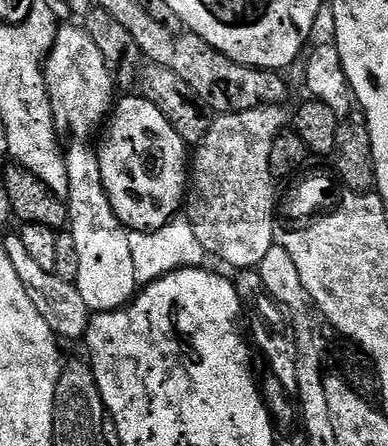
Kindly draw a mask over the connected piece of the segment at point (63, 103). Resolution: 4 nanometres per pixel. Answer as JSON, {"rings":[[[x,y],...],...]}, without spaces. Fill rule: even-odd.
{"rings":[[[78,24],[67,25],[58,30],[56,39],[46,56],[44,79],[47,83],[48,99],[52,115],[60,130],[68,129],[72,138],[90,138],[91,125],[102,126],[108,120],[117,97],[116,78],[106,66],[105,57],[97,44]]]}

